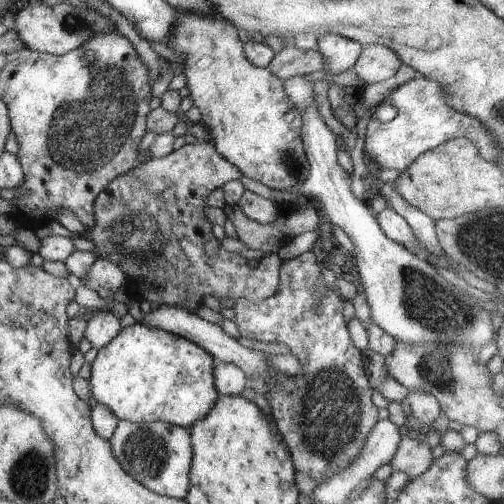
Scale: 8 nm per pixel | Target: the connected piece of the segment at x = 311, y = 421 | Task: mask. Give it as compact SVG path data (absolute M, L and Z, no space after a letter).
M311 249L293 260L282 262L278 289L273 296L254 303L238 298L233 310L236 313L235 323L242 337L264 343L285 344L299 361L301 374L292 377L293 391L280 391L281 386L272 377L267 384L267 400L272 407L271 414L277 423L278 431L291 453L293 468L318 483L320 487L326 476L334 477L358 459L370 432L379 422L379 409L372 402L373 390L365 372L362 351L353 344L343 318L345 299L330 290L321 301L321 310L315 312L315 285L322 270L322 263L317 262L316 257Z

